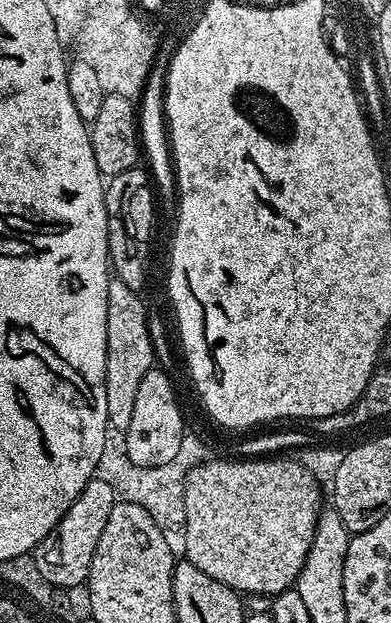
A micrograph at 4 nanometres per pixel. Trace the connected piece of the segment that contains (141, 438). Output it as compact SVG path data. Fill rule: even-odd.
M154 365L143 377L136 393L135 409L132 410L131 423L124 431L127 457L135 466L163 466L168 467L179 453L183 441L187 438L185 419L181 416L181 403L177 400L177 391L169 380L165 371L160 371L160 366Z

